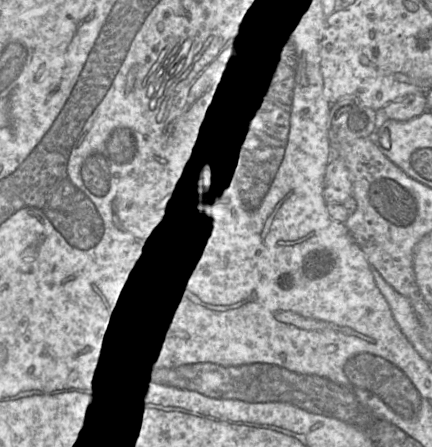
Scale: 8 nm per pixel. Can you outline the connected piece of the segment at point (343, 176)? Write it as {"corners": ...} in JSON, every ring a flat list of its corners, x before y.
{"corners":[[334,156,329,161,325,176,323,196,325,201,343,204,352,196,352,181,343,159]]}

